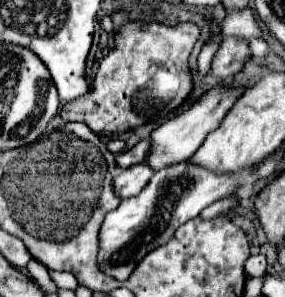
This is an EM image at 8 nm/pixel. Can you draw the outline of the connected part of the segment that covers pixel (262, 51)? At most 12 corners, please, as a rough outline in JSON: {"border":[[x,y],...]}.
{"border":[[249,39],[255,58],[264,58],[269,52],[263,39]]}

